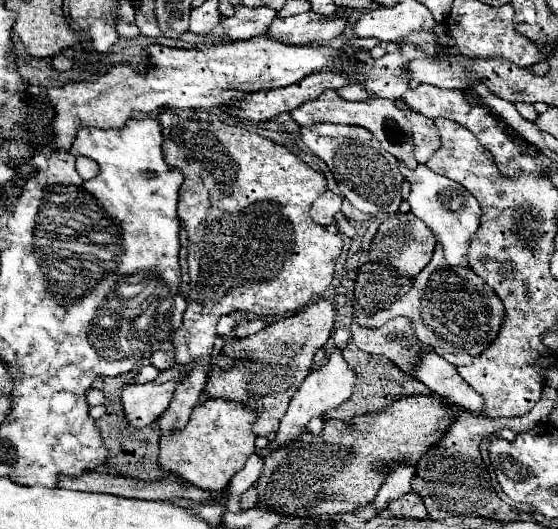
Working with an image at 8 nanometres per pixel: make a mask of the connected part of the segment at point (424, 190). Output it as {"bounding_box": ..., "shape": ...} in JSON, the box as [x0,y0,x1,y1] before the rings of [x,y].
{"bounding_box":[399,161,481,267],"shape":[[[399,161],[399,171],[405,177],[405,181],[409,181],[409,185],[411,185],[409,187],[411,213],[415,217],[419,217],[421,221],[425,221],[425,225],[433,231],[435,239],[443,245],[443,253],[449,263],[467,267],[469,239],[475,235],[475,231],[479,227],[479,217],[481,217],[477,199],[473,199],[471,193],[467,189],[463,189],[463,185],[431,171],[427,165],[417,165],[415,169],[407,169]]]}

